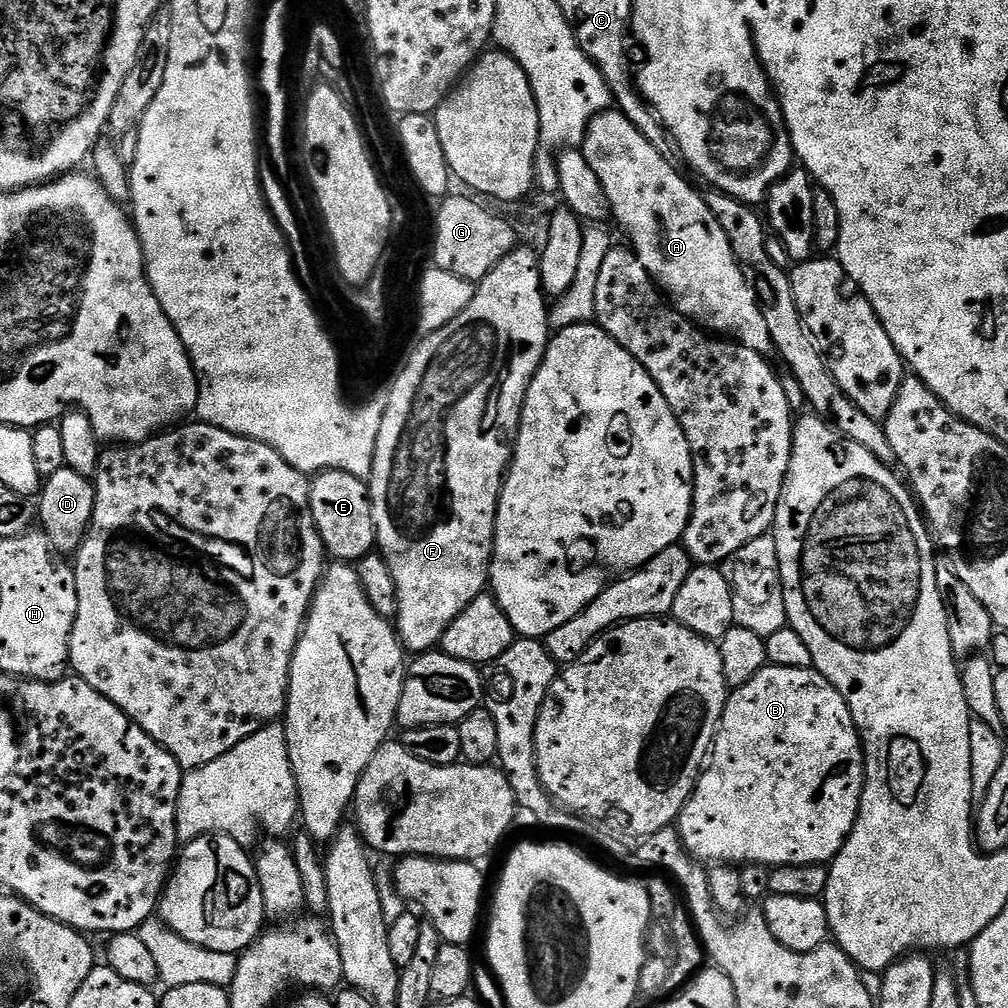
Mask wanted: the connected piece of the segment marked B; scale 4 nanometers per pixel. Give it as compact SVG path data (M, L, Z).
M766 666L746 686L735 689L729 695L716 738L712 741L712 751L706 767L692 797L684 803L678 817L680 841L693 860L704 866L763 866L772 868L804 868L807 864L831 865L836 855L852 833L856 815L860 813L860 799L864 793L864 749L860 743L860 733L852 720L850 710L838 694L836 687L815 668L778 668Z

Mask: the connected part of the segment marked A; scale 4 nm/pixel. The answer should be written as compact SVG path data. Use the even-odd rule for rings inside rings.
M612 111L599 112L590 122L588 133L584 135L582 151L594 174L598 174L598 182L602 182L611 215L614 220L616 216L617 222L624 227L629 240L627 243L632 251L636 253L642 266L646 266L657 288L677 312L709 333L731 338L735 343L742 344L765 358L771 357L774 345L770 330L766 330L766 318L762 318L756 292L748 283L748 277L737 262L736 255L732 253L726 230L722 230L719 218L713 214L710 206L706 206L703 195L699 191L696 193L676 173L675 166L640 133L643 131L629 122L623 111Z

